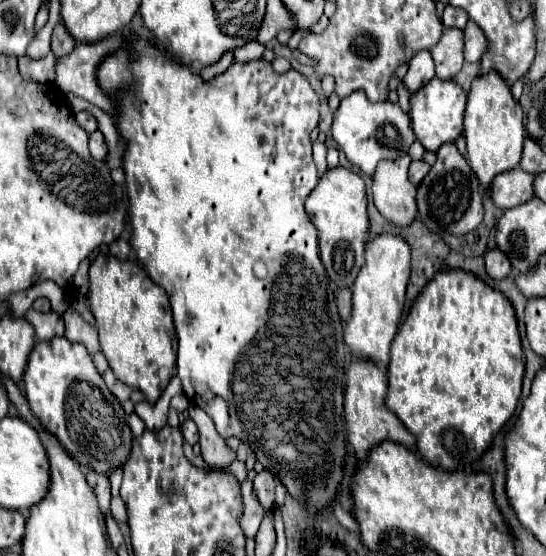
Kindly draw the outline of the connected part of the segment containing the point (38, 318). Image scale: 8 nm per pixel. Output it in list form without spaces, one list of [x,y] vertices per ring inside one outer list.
[[[29,308],[23,316],[33,328],[35,328],[35,340],[43,342],[43,340],[51,340],[55,336],[61,336],[65,332],[65,324],[63,318],[57,312],[37,312],[33,308]]]

